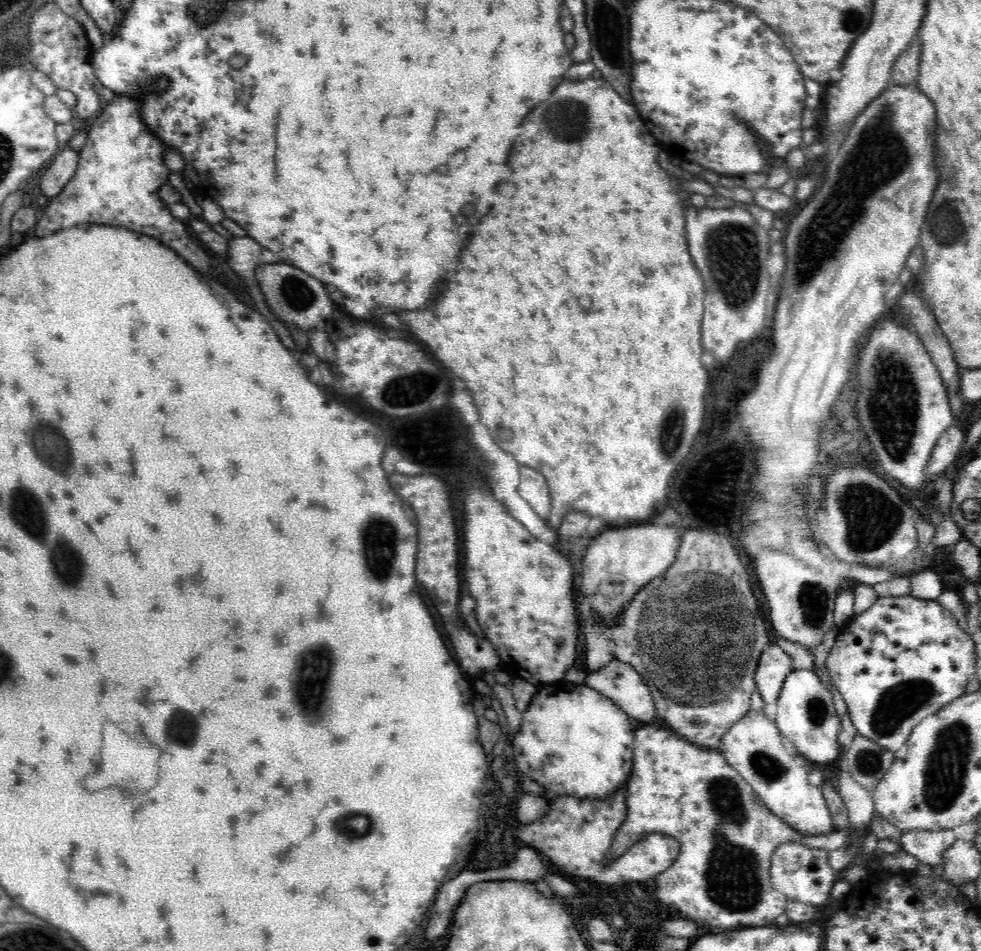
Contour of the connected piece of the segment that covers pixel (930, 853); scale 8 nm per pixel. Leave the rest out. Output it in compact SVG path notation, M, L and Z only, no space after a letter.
M910 829L901 834L903 851L932 868L944 868L944 852L957 842L955 830Z

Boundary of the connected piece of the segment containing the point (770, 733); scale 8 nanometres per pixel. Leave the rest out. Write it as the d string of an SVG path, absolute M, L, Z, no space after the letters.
M749 710L742 718L739 718L722 737L718 750L730 764L732 768L744 780L750 784L758 798L773 812L781 818L787 825L795 831L806 836L820 836L820 834L830 834L837 830L832 821L830 808L826 805L822 789L820 786L814 787L808 781L808 770L806 770L806 760L802 756L790 755L782 745L782 735L775 725L770 721L764 711Z

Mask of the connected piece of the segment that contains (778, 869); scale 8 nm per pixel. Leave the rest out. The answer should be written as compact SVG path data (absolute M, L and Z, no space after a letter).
M783 843L772 855L769 870L772 886L783 892L788 900L814 907L824 905L838 881L838 874L828 864L828 854L830 851L808 848L800 843Z

